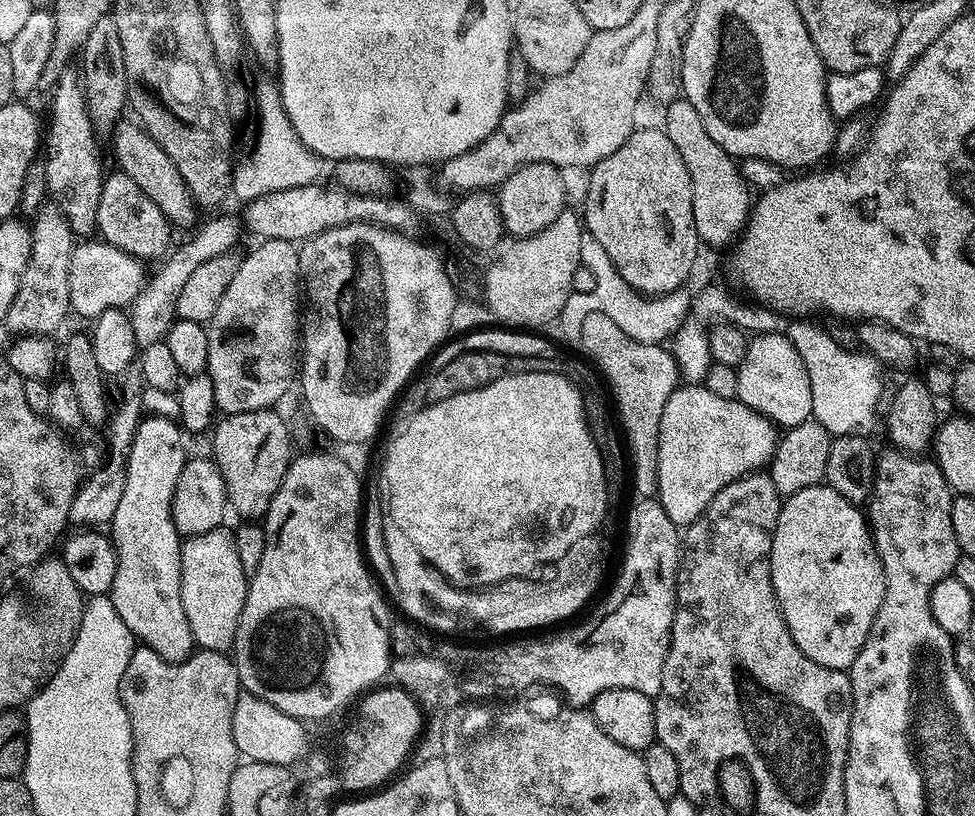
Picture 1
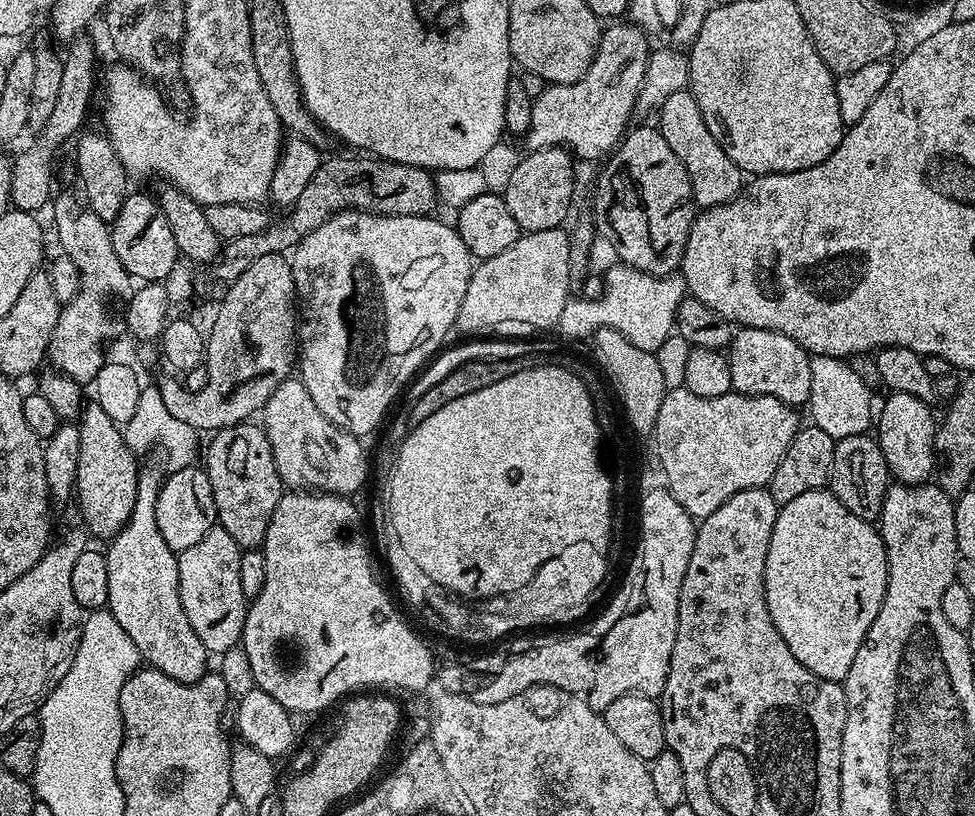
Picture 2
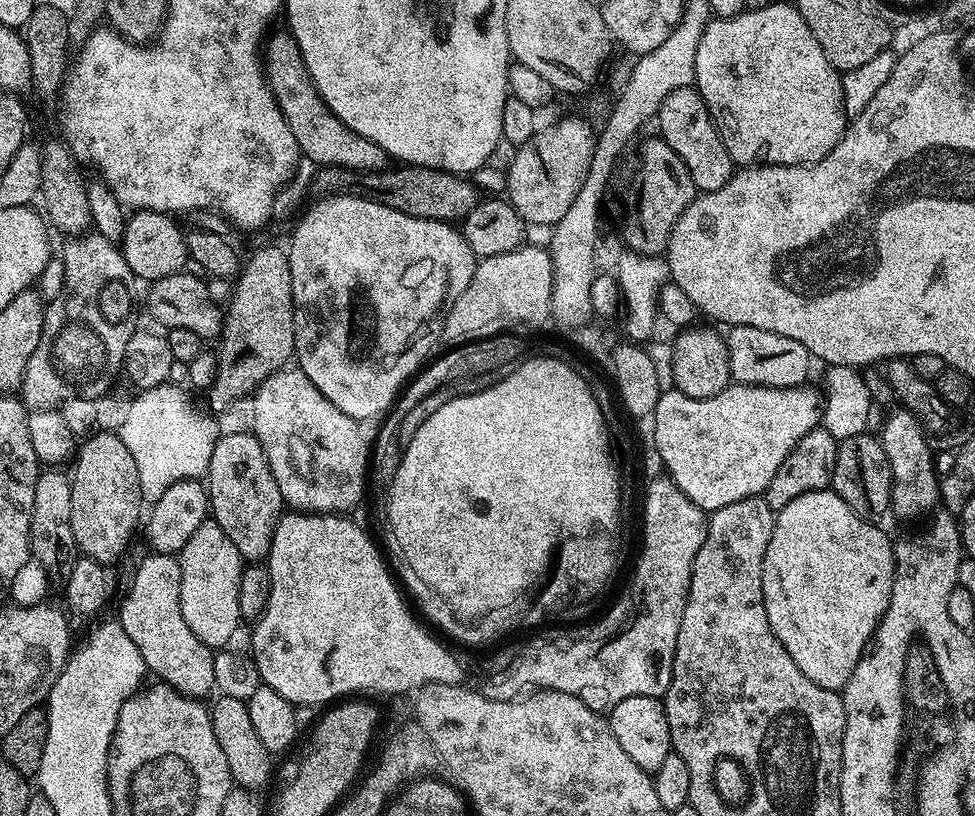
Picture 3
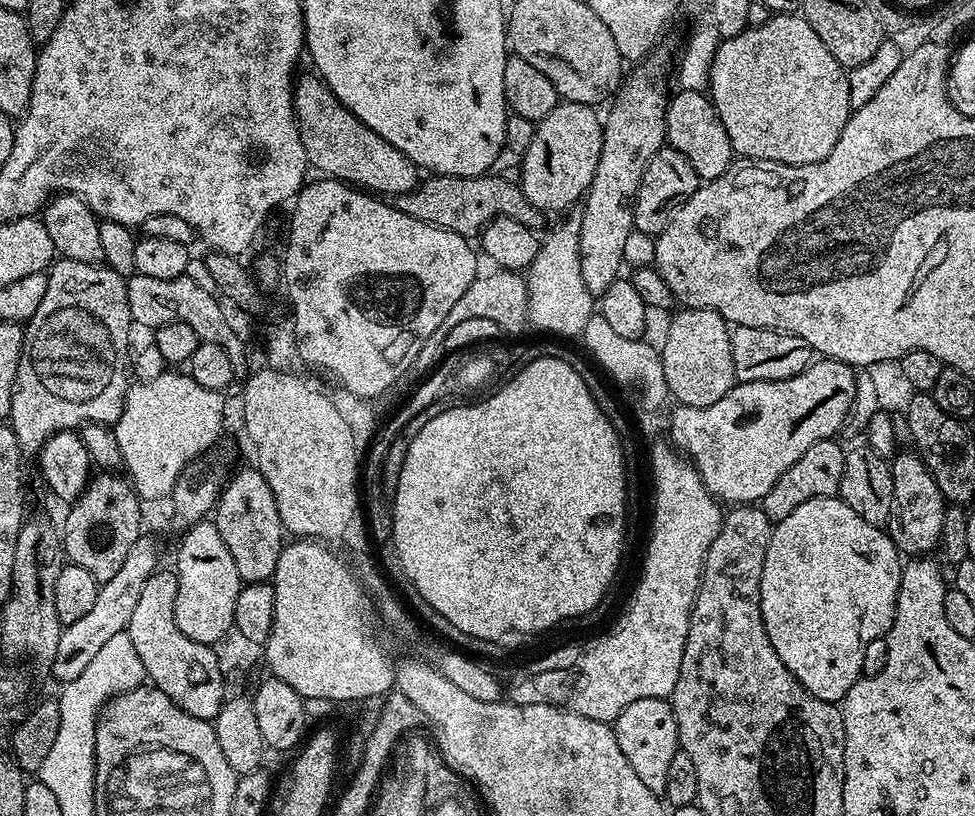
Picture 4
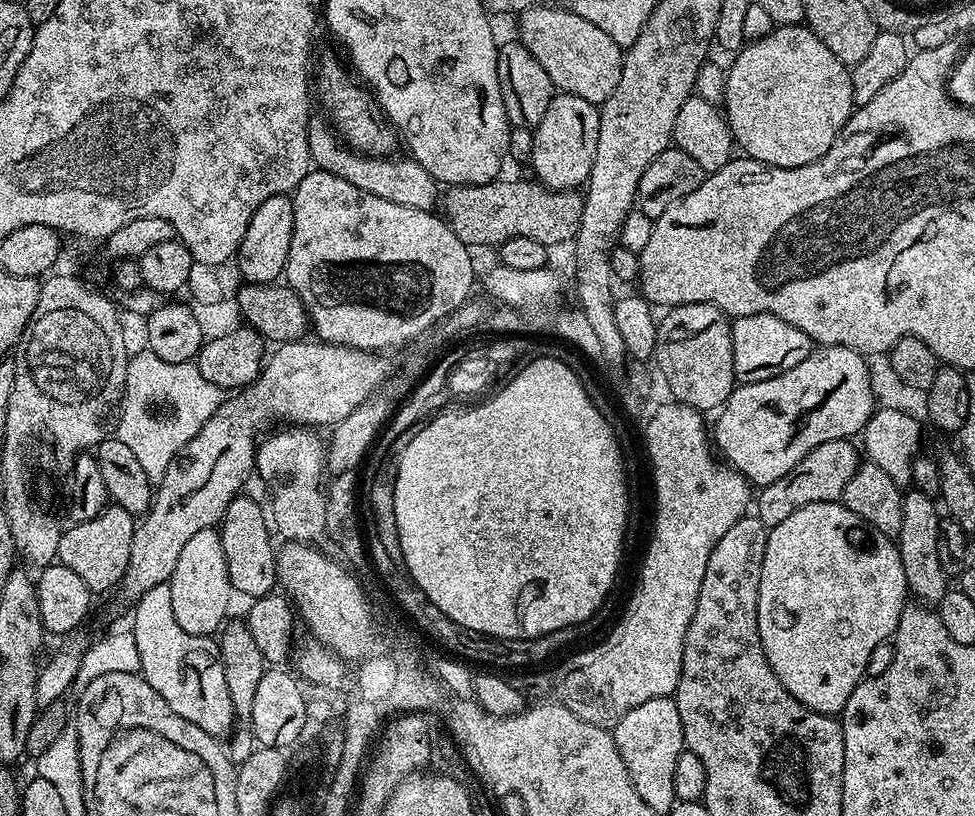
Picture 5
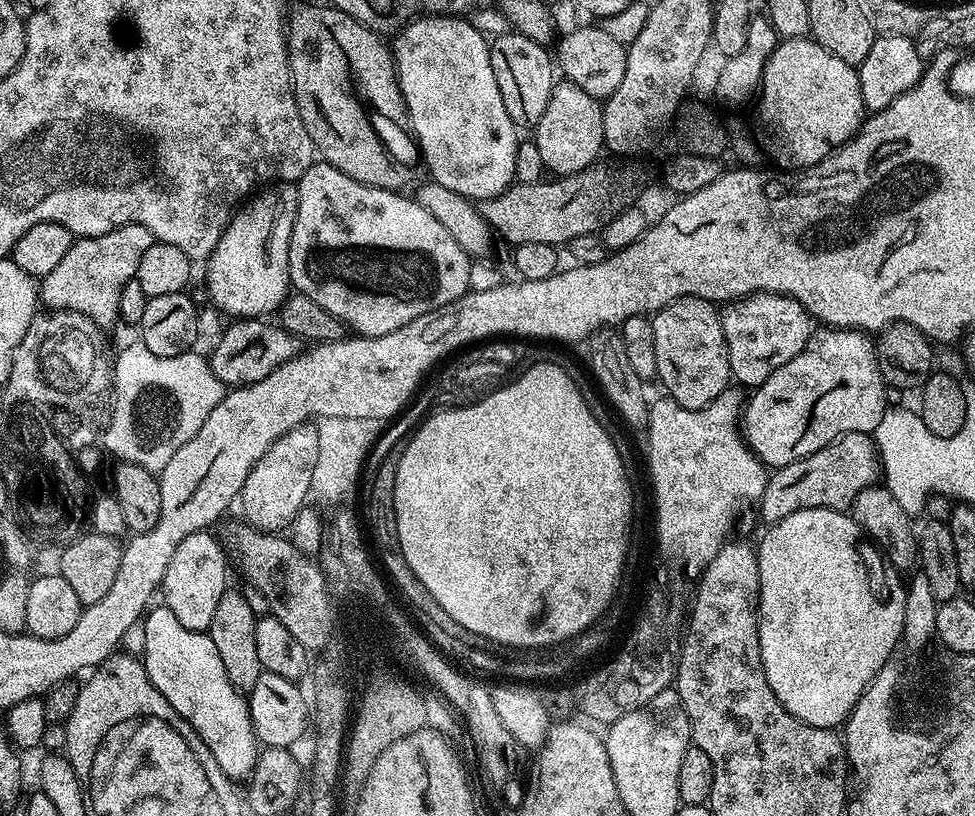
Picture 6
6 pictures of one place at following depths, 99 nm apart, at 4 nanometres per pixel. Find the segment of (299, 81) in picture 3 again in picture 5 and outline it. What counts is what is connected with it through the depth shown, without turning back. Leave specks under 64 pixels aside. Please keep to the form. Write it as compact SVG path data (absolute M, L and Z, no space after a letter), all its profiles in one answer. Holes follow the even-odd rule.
M312 114L308 118L308 149L313 165L319 171L334 174L334 178L343 178L345 182L350 182L350 186L358 186L358 190L374 194L374 198L398 202L398 206L410 206L423 212L431 212L437 207L438 181L416 160L365 156L362 152L354 152L336 135L331 123L320 116Z

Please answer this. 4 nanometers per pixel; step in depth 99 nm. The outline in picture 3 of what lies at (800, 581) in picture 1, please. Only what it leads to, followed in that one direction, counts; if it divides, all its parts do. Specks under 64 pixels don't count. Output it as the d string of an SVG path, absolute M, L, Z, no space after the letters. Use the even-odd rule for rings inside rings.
M836 492L802 494L776 513L770 546L766 546L766 558L762 558L762 594L770 630L786 646L794 666L823 688L843 689L890 606L896 553L893 541L872 524L871 519L850 510Z

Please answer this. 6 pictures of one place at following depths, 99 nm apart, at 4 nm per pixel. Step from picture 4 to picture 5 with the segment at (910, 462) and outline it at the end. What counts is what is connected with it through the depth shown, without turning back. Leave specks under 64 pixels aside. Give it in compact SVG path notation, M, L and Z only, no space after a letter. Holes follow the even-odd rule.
M915 490L905 491L902 496L902 530L898 537L898 547L902 558L902 570L908 579L908 591L917 596L924 606L939 605L940 599L950 590L950 577L938 562L938 542L940 541L941 513L935 499Z

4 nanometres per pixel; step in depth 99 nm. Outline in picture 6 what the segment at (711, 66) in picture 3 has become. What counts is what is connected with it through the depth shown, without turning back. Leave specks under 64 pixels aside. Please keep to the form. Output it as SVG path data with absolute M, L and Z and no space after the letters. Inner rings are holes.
M799 36L793 40L781 39L780 45L776 47L774 54L770 54L770 58L766 62L766 70L762 74L758 89L758 101L759 100L760 105L756 108L757 114L760 115L759 147L763 150L765 148L774 159L781 160L781 162L784 163L781 165L788 170L812 168L818 162L822 162L827 156L832 155L836 149L842 147L845 142L852 139L866 119L866 109L862 102L862 86L860 85L859 71L857 71L853 65L842 62L842 58L834 58L834 54L830 54L830 50L826 50L817 40L811 39L808 36Z

